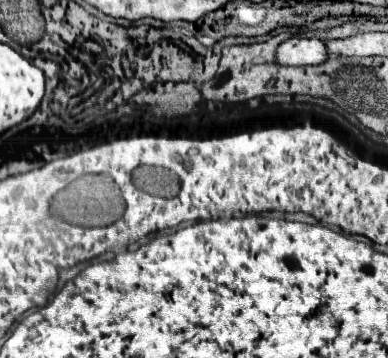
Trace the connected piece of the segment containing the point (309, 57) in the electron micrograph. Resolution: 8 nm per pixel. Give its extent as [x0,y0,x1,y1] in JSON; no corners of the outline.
[278,38,328,66]

